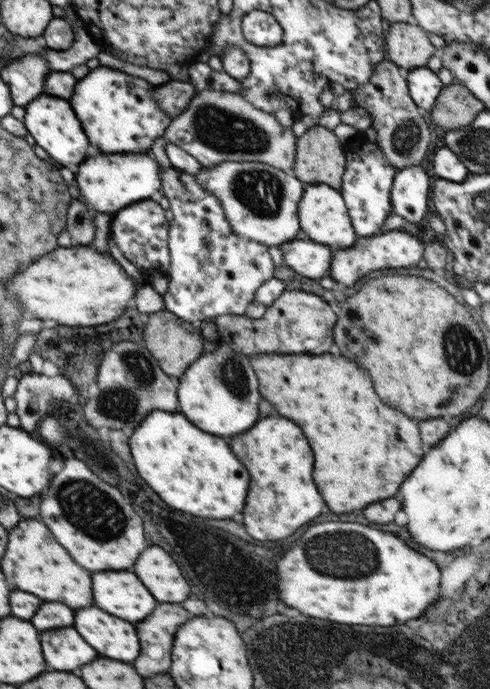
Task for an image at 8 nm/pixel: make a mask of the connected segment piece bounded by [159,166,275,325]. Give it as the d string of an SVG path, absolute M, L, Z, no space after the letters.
M172 166L169 169L159 168L161 187L169 200L169 209L174 214L168 229L170 270L166 274L168 288L164 295L164 308L194 325L220 315L244 315L262 283L274 276L274 260L268 253L268 247L234 233L220 201L214 197L214 193L206 191L198 183L195 175L181 172Z

